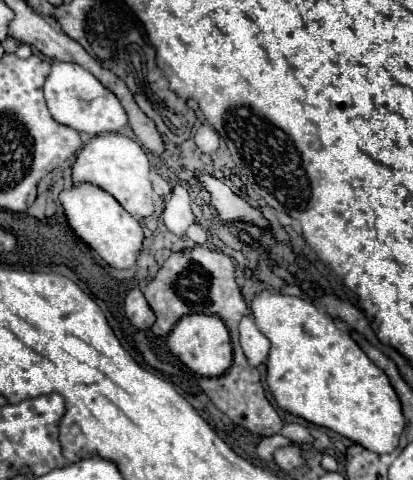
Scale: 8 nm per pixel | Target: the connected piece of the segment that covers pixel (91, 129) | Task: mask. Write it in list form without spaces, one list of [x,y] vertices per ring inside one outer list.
[[[53,60],[43,92],[45,92],[47,108],[55,118],[55,122],[65,124],[77,132],[97,136],[105,132],[119,132],[127,126],[127,114],[123,112],[123,106],[119,104],[119,100],[115,100],[115,94],[103,88],[103,84],[99,84],[99,80],[91,76],[91,72],[87,72],[75,62]]]

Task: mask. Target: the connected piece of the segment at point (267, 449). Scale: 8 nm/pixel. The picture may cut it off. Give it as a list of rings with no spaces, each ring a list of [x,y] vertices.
[[[275,434],[275,436],[269,436],[269,438],[263,438],[259,444],[257,444],[257,454],[261,460],[271,460],[273,458],[273,452],[281,446],[289,446],[291,440],[287,440],[285,436],[281,434]]]

